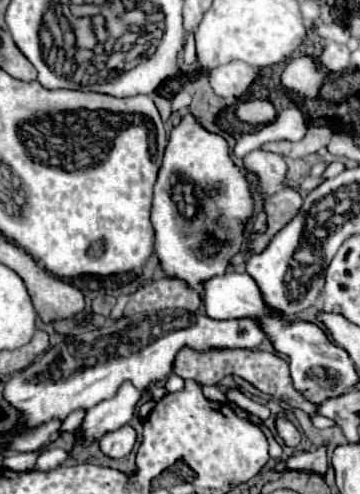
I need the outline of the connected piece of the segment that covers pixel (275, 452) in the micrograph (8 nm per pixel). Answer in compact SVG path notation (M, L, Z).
M258 425L262 431L264 431L264 434L268 440L269 443L269 455L270 458L273 460L278 460L281 458L282 455L282 447L281 445L274 439L274 436L272 434L272 431L266 427L266 425Z

